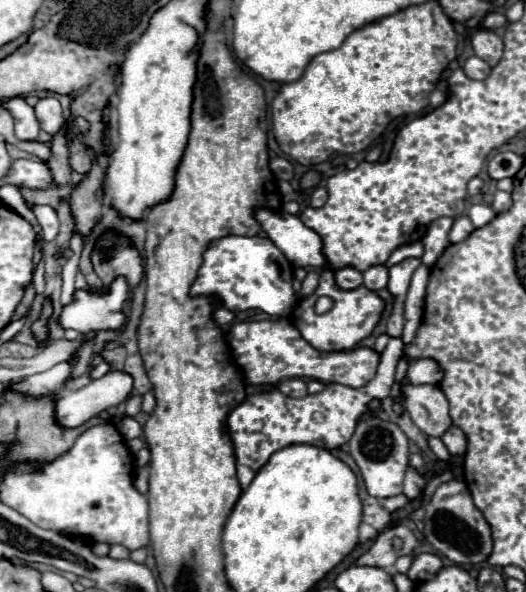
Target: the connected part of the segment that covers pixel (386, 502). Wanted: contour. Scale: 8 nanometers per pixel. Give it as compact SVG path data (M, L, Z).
M399 494L399 496L391 496L391 498L383 498L381 504L383 504L385 510L395 512L395 510L399 510L399 508L403 508L407 504L407 496L405 494Z

